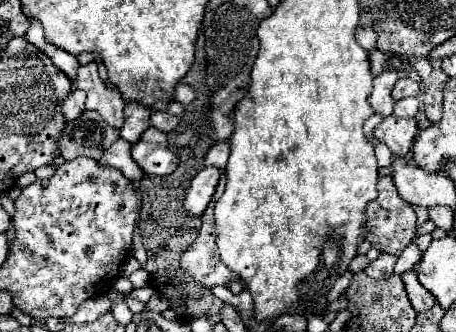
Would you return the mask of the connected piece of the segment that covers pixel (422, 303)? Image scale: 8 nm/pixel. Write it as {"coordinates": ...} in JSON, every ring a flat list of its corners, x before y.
{"coordinates":[[413,270,405,272,401,278,403,278,403,282,405,282,407,296,409,296,413,308,415,308,417,312,421,312,421,310,429,310,433,304,437,304,437,300,435,300,435,298,421,286,421,282,417,280,417,274,415,274]]}

